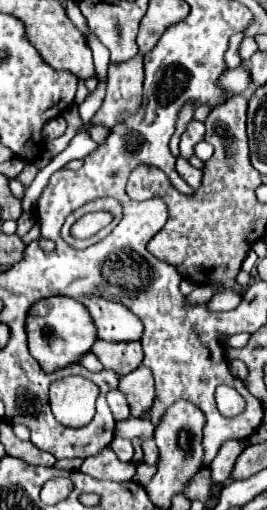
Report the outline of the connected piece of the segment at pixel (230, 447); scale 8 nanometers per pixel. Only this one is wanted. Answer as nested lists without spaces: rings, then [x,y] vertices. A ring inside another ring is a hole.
[[[227,441],[227,443],[221,447],[219,455],[217,455],[217,457],[213,459],[213,463],[211,463],[213,479],[215,479],[217,483],[225,481],[225,479],[231,475],[231,469],[233,469],[233,465],[235,465],[235,461],[237,461],[237,457],[241,455],[243,449],[245,449],[245,443],[243,443],[243,441]]]

